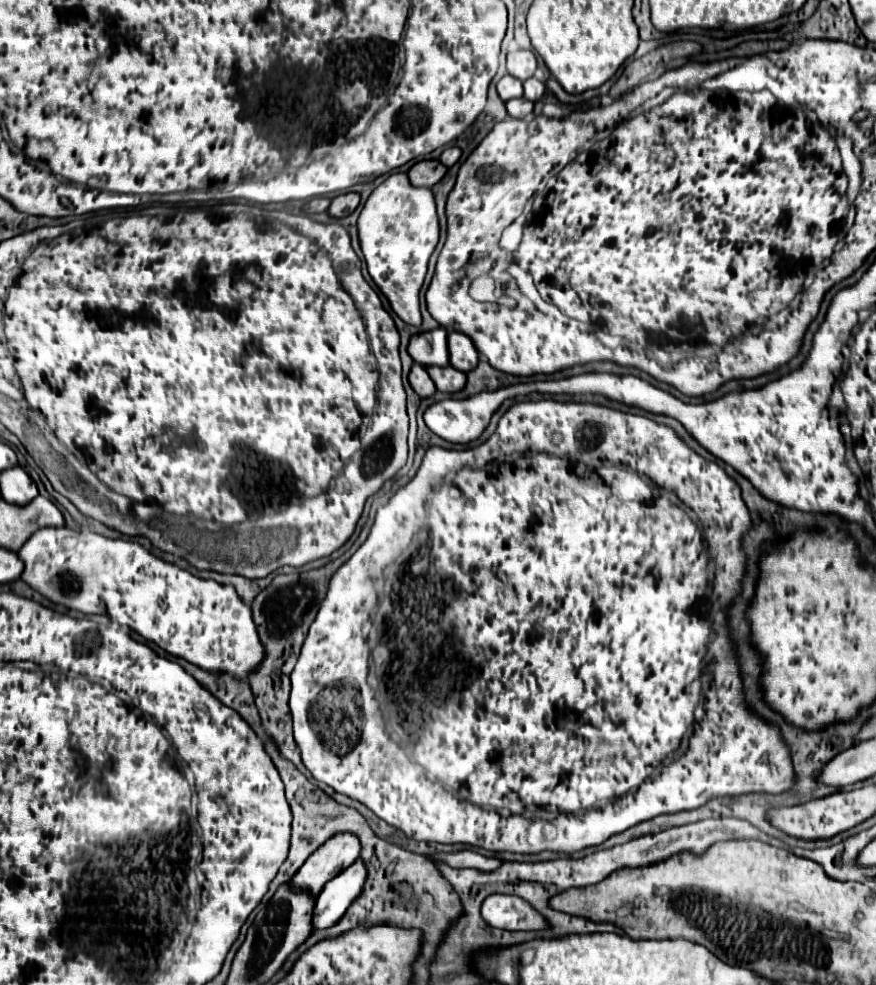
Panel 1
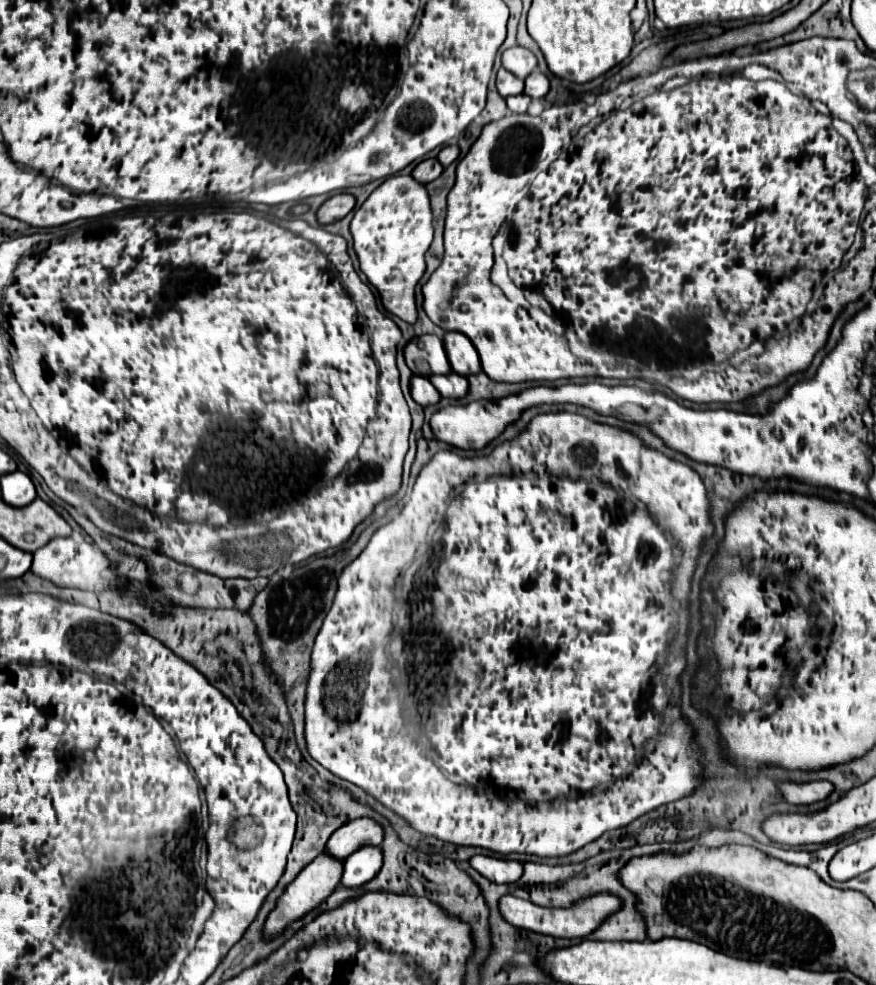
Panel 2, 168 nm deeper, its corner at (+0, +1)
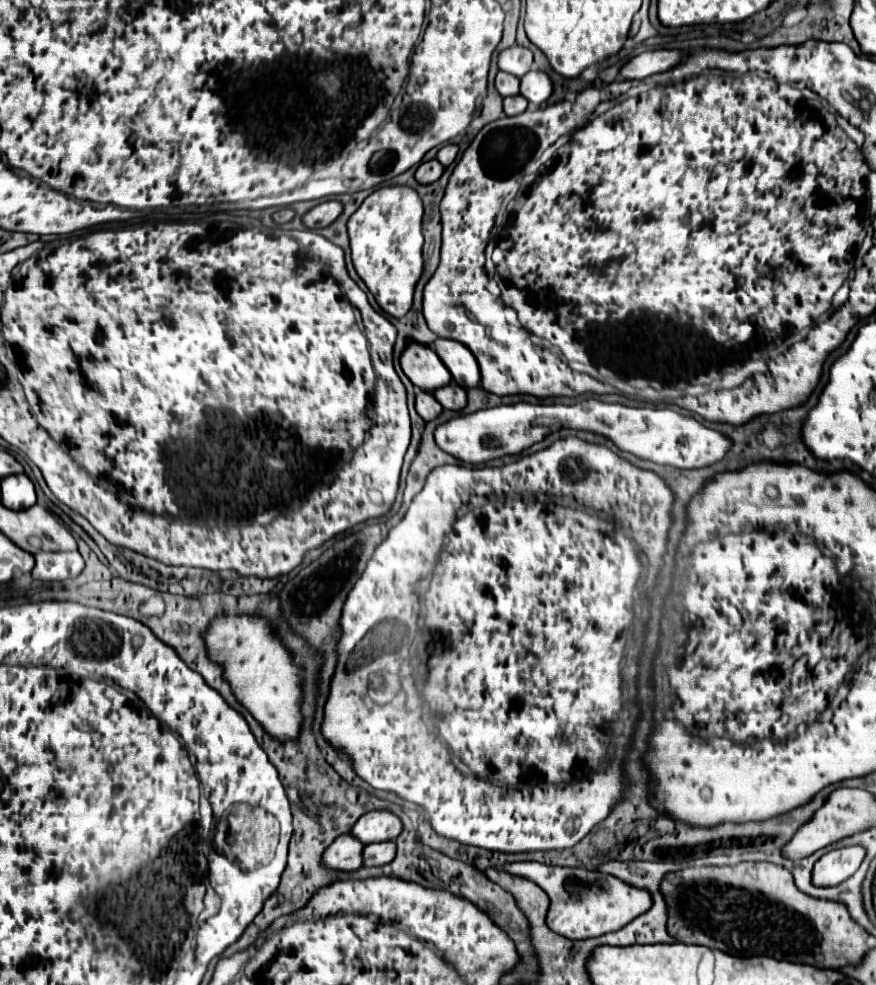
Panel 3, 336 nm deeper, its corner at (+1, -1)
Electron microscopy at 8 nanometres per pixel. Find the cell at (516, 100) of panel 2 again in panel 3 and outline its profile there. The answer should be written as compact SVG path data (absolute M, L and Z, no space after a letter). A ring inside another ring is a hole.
M509 96L509 98L503 98L503 110L507 116L517 116L521 112L527 110L527 100L521 98L521 96Z

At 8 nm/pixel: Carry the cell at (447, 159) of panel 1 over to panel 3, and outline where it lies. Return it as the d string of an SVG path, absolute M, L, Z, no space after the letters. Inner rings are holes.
M447 144L443 146L439 152L437 152L437 160L443 164L443 166L449 166L457 156L457 146L455 144Z

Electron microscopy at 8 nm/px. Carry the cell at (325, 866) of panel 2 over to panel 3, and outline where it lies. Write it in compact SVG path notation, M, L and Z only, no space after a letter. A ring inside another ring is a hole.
M345 834L327 846L321 856L321 866L331 870L355 872L361 868L361 850L363 844L357 842L357 838L353 838L351 834Z

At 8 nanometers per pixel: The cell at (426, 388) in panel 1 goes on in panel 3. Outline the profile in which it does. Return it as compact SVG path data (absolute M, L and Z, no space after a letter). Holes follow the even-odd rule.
M419 390L417 392L417 398L415 398L415 410L419 412L419 416L429 422L433 418L437 418L443 410L443 406L433 398L431 392L425 392L425 390Z

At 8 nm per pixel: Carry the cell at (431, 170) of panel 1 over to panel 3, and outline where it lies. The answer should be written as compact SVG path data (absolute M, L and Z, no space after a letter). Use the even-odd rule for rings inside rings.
M437 160L423 162L423 164L417 168L417 172L415 172L415 180L417 180L419 184L433 184L435 180L441 178L443 170L445 170L445 168L443 168Z

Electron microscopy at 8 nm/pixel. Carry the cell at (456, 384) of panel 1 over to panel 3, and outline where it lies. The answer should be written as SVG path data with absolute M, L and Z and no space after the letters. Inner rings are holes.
M449 382L447 386L437 388L437 390L433 392L433 396L435 396L435 398L441 402L441 406L447 408L447 410L463 410L465 404L467 404L467 394L465 394L465 390L463 390L459 384L455 384L455 382Z

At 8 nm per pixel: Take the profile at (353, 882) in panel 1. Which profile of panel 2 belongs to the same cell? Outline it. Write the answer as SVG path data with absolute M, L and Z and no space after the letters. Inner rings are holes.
M380 846L360 848L358 852L350 854L344 860L344 876L340 884L342 886L362 886L368 880L372 880L380 868L382 868L382 848Z

